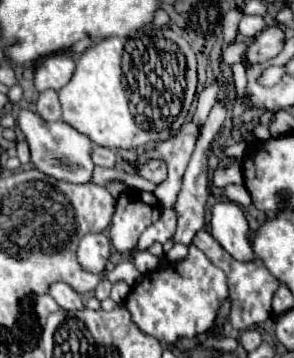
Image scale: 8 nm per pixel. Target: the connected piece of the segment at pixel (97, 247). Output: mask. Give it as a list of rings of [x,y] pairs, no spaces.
[[[86,234],[78,244],[78,262],[84,270],[98,274],[110,256],[110,238],[106,234]]]

